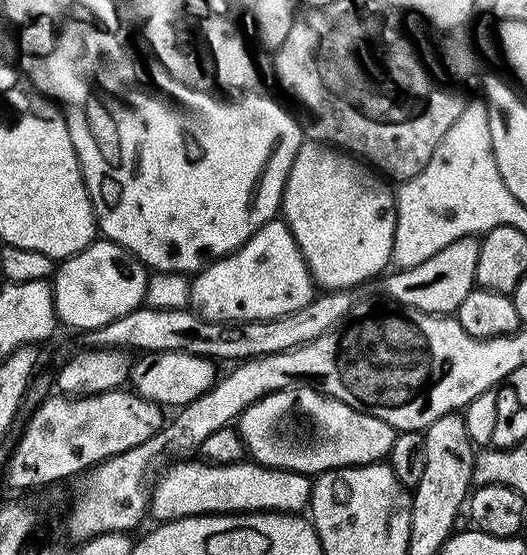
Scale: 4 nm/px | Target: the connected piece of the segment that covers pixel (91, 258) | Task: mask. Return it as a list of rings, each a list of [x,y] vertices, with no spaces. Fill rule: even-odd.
[[[105,238],[93,240],[86,249],[63,260],[53,274],[56,316],[61,324],[66,323],[82,331],[105,327],[110,321],[135,311],[145,302],[149,282],[150,275],[146,266],[140,259],[129,254],[124,247]]]

